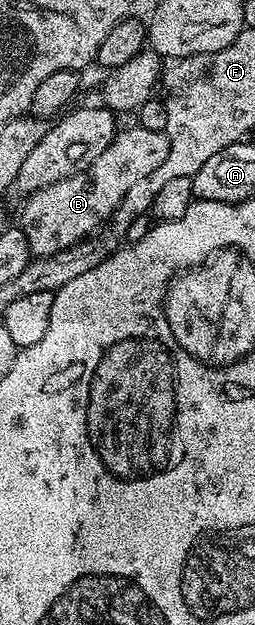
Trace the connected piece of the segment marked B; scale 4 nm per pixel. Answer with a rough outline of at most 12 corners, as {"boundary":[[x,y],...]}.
{"boundary":[[118,131],[87,170],[32,193],[34,257],[90,239],[147,174],[164,132]]}

